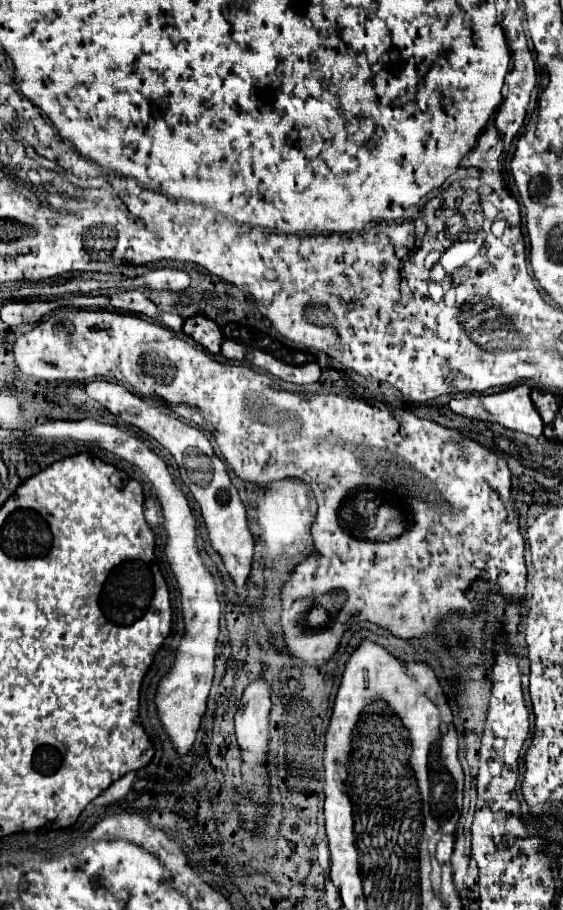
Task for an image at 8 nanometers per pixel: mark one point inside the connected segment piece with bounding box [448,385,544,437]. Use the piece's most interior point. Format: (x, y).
(512, 408)

